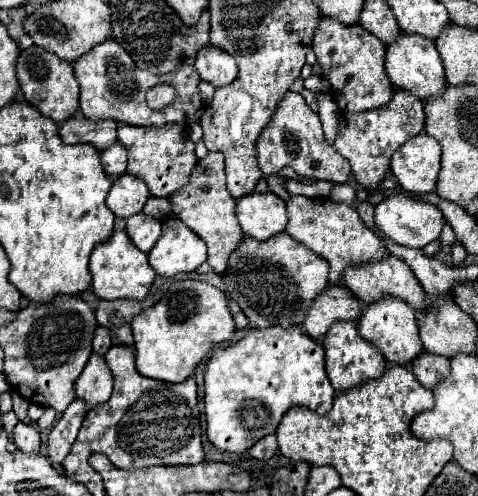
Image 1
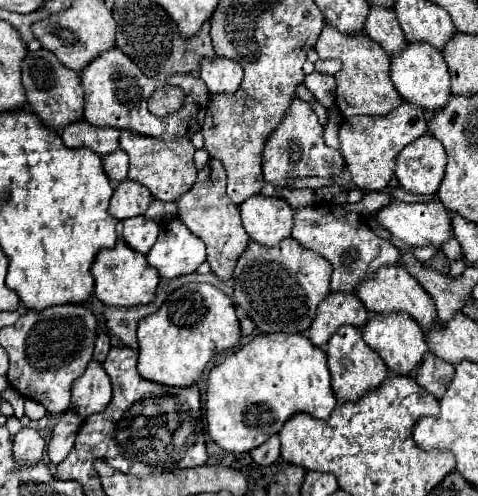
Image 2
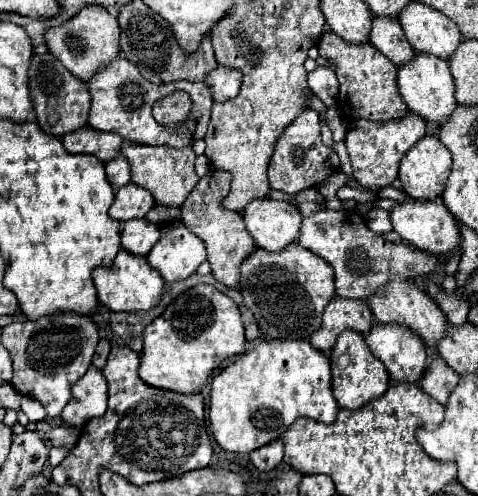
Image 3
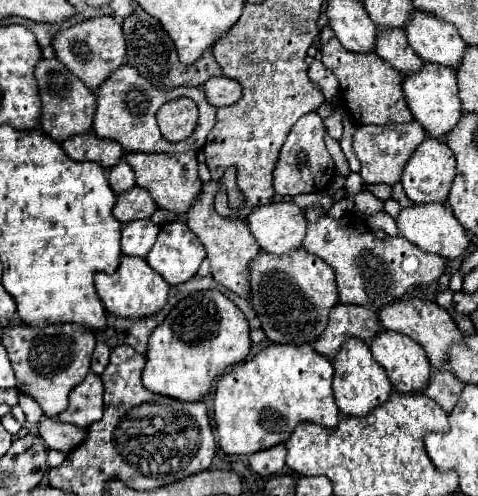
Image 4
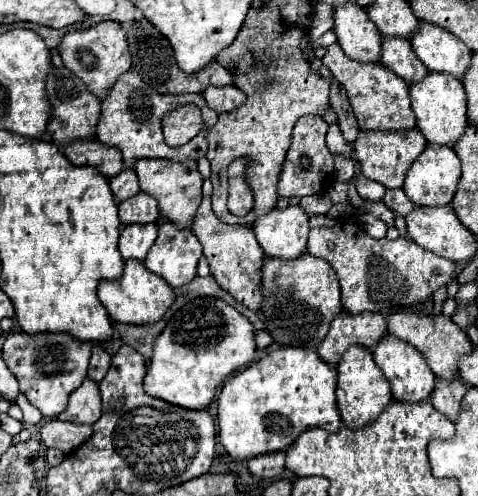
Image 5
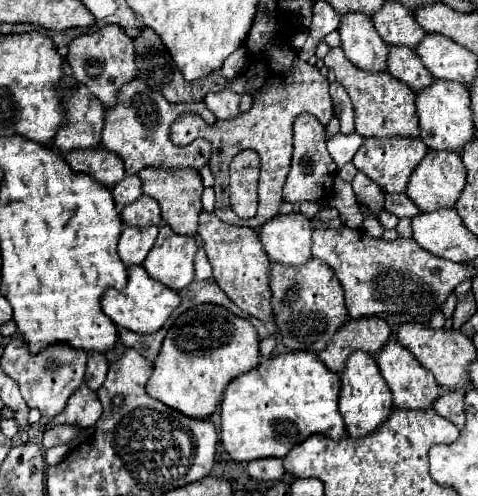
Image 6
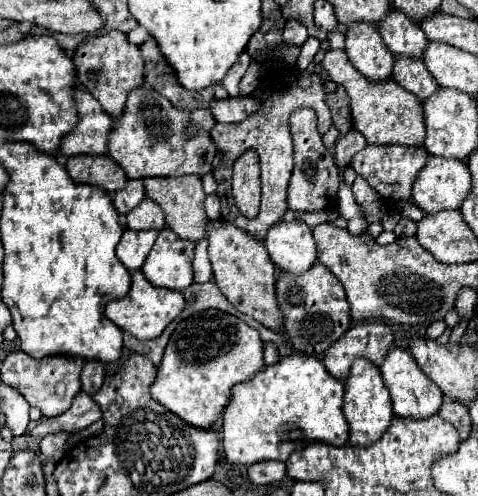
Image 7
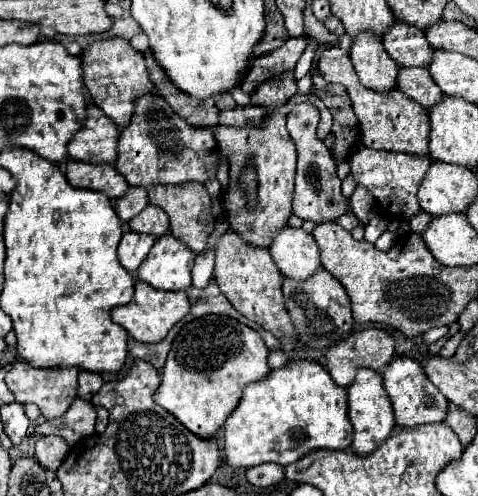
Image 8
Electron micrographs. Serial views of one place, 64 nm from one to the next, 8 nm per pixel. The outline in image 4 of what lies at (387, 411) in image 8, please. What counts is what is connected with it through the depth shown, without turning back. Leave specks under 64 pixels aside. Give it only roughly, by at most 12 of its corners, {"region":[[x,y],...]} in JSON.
{"region":[[356,336],[332,360],[342,414],[364,416],[392,392]]}

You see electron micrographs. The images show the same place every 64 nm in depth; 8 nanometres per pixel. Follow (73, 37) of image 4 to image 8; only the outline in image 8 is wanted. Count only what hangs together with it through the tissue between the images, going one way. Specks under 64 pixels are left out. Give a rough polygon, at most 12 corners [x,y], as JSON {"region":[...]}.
{"region":[[114,36],[80,54],[92,102],[118,126],[150,92],[144,54]]}

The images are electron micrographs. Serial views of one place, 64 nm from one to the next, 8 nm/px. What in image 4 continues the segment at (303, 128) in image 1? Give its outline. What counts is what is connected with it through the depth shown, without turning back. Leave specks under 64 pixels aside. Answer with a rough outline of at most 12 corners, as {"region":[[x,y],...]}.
{"region":[[316,112],[290,130],[276,168],[282,196],[322,192],[336,174]]}

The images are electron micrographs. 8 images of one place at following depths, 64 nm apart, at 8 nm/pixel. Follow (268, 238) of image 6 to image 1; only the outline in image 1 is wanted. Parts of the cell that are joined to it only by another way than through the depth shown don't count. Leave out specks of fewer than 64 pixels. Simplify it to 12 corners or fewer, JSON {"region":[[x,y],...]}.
{"region":[[274,192],[236,200],[246,236],[268,240],[286,228],[286,202]]}

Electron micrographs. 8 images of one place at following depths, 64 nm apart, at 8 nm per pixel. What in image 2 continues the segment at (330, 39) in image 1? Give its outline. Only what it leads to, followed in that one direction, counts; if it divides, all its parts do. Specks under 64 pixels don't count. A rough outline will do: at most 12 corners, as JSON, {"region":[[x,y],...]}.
{"region":[[322,28],[314,50],[338,58],[336,106],[344,116],[400,104],[388,52],[366,34]]}

